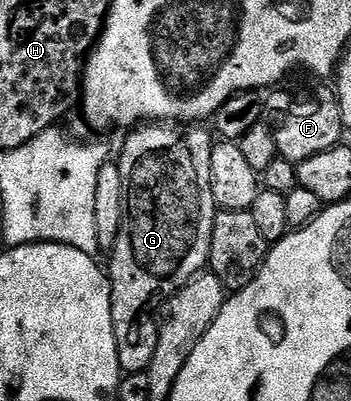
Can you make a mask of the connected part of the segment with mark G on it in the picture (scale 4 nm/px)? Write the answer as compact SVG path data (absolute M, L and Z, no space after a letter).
M147 122L136 127L130 133L131 137L123 144L123 153L117 157L117 163L121 170L121 182L123 183L123 221L121 230L117 234L117 242L110 249L111 268L109 267L109 279L111 281L111 313L113 314L113 334L117 338L117 358L119 367L124 373L146 372L153 362L153 354L157 351L157 338L159 337L159 320L157 313L171 299L172 294L181 290L194 276L200 275L208 267L211 258L211 239L213 238L213 222L215 221L216 207L213 198L213 186L211 185L211 150L213 147L212 133L206 132L206 127L195 122Z

